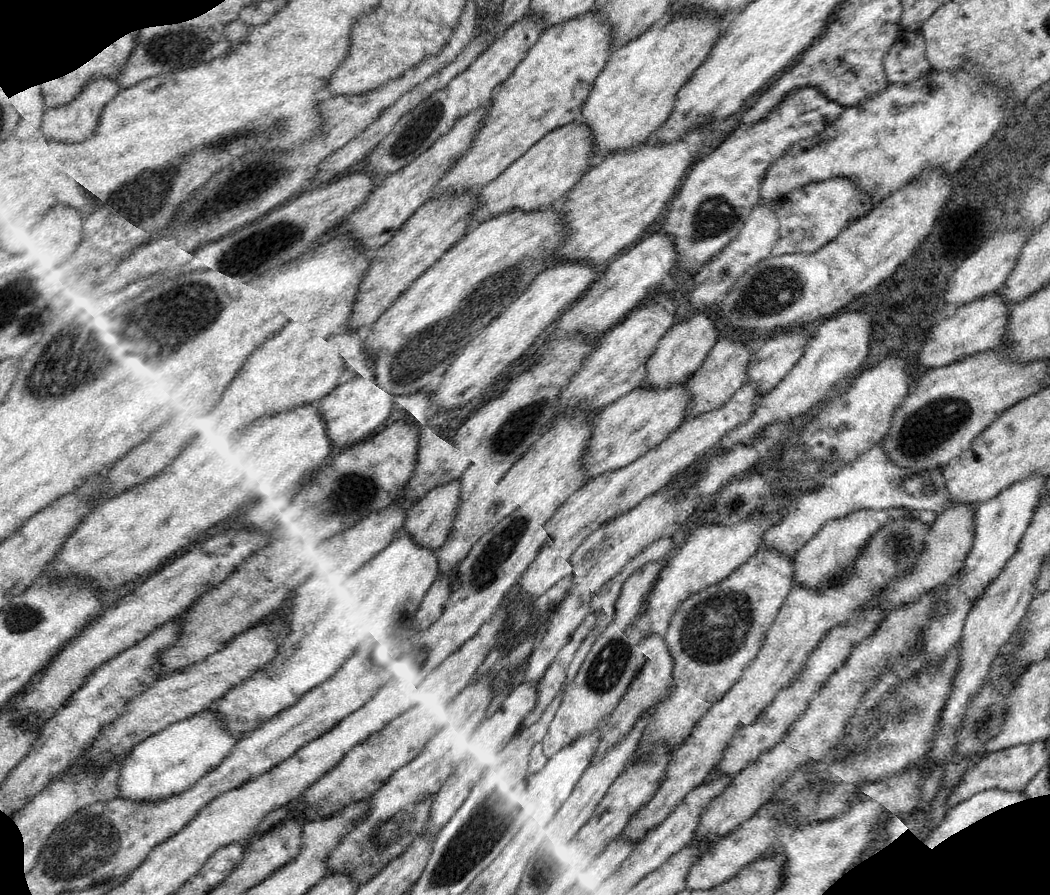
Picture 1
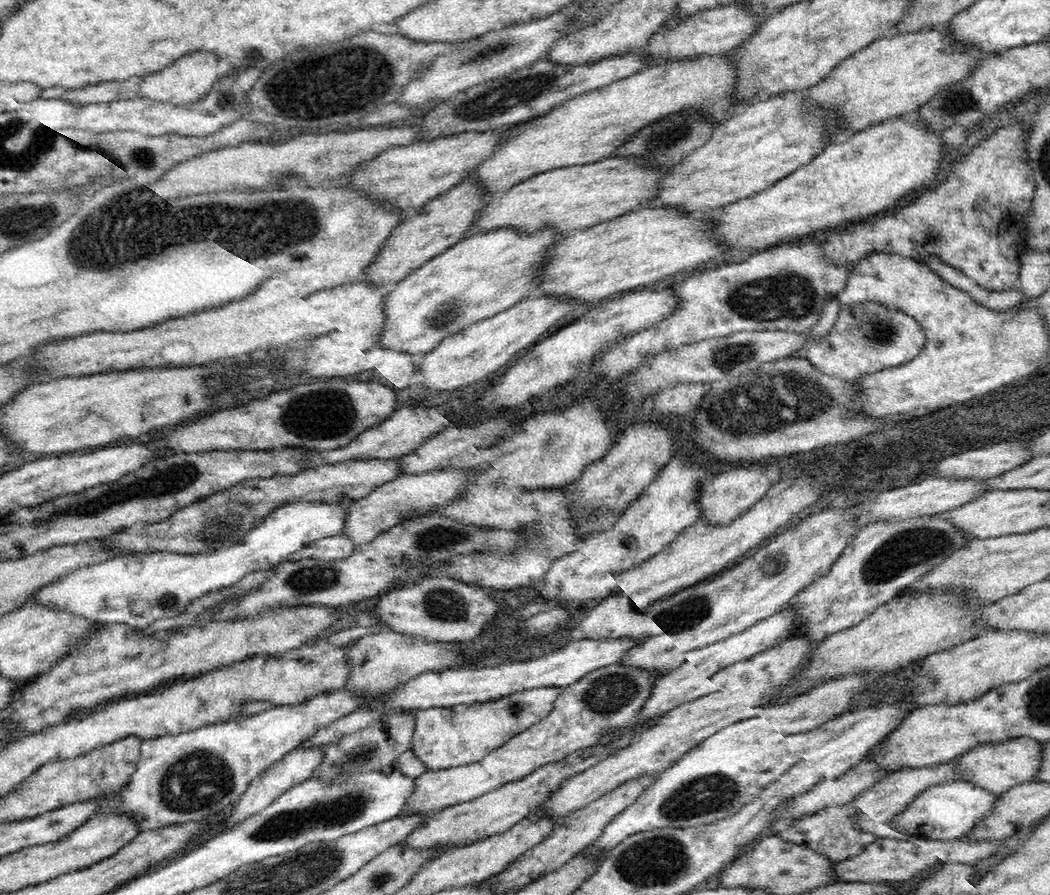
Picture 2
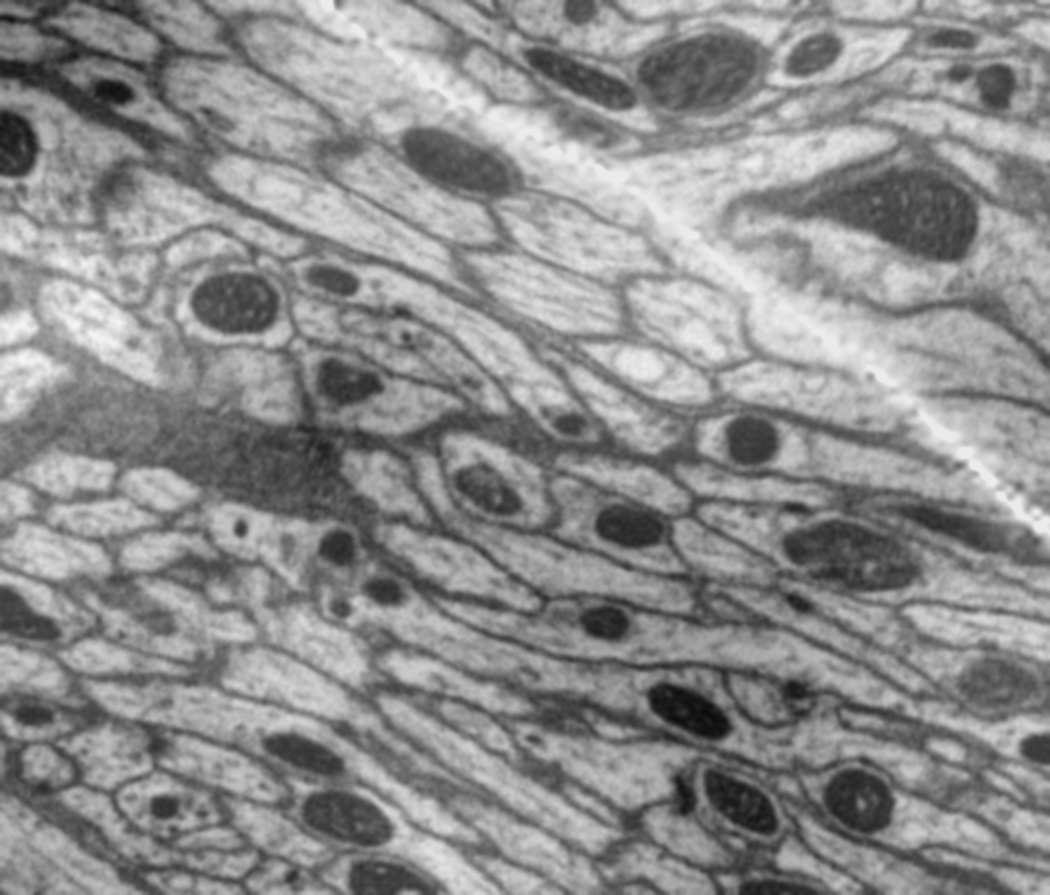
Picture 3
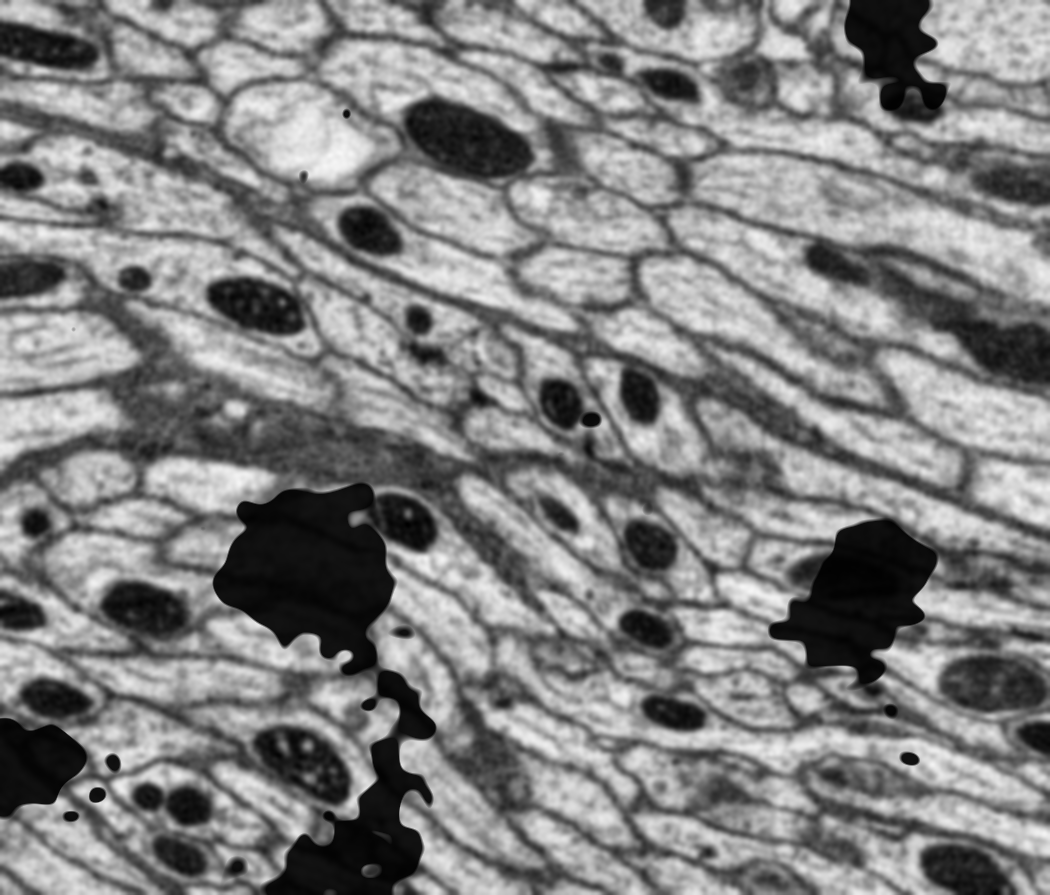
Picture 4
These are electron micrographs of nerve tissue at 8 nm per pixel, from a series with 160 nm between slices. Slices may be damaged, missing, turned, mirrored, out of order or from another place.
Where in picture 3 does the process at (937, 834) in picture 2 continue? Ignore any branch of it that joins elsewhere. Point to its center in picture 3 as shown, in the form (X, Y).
(171, 807)

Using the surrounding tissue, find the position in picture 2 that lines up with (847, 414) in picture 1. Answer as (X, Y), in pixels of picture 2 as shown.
(835, 529)

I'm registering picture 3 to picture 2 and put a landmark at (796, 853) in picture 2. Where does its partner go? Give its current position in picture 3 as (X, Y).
(243, 873)

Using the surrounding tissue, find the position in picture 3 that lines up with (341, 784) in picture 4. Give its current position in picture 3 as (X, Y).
(353, 770)

